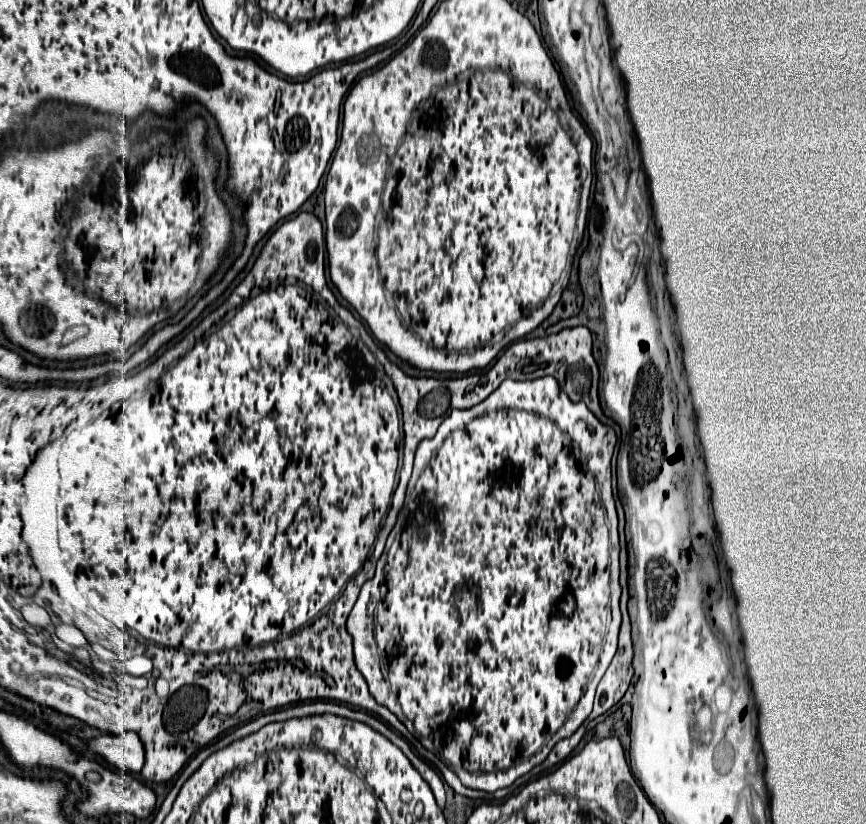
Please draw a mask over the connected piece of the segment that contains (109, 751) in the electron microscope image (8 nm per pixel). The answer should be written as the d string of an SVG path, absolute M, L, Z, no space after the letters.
M123 732L121 736L104 734L91 740L89 748L103 760L139 774L145 764L145 746L137 732Z

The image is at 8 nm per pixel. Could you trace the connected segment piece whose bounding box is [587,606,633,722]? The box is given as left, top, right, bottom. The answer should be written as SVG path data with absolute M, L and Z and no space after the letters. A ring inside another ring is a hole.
M623 606L623 626L619 634L619 650L607 668L603 680L599 682L597 694L595 694L595 706L587 722L593 718L605 714L613 704L617 704L623 694L629 688L629 682L633 678L633 642L631 642L631 622L627 616L627 610Z

